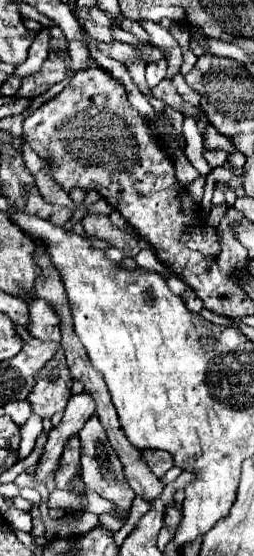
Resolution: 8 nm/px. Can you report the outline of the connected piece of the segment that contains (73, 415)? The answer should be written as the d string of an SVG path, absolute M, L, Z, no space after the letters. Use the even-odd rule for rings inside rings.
M79 393L69 399L61 423L55 429L51 429L51 433L49 433L49 441L45 445L45 451L43 451L37 471L35 471L37 481L41 485L45 485L47 475L59 465L59 457L63 453L65 441L73 433L79 433L79 429L83 429L83 425L87 421L87 417L91 417L93 413L95 413L95 401L91 399L89 393Z

